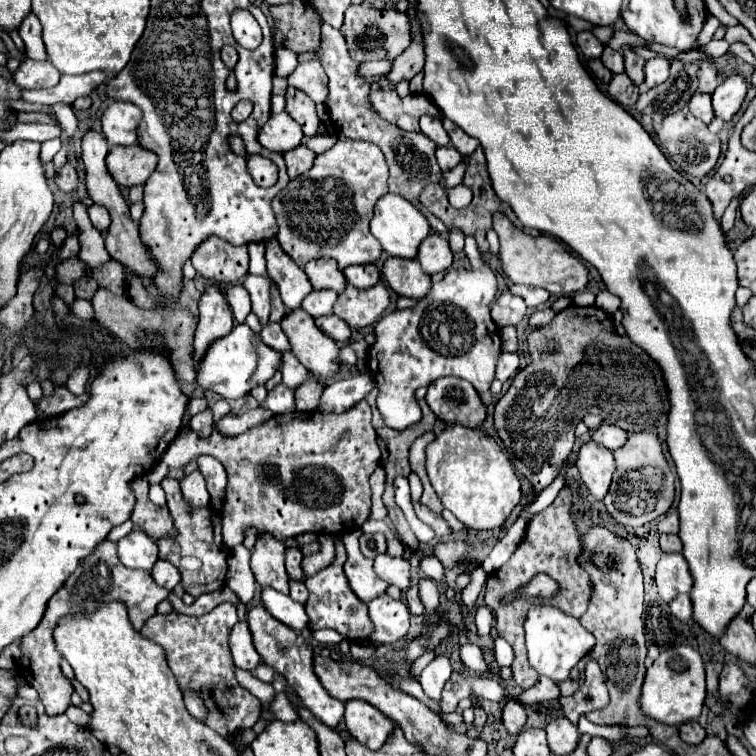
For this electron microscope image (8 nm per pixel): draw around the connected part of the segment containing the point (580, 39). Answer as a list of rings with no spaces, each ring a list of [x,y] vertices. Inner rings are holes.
[[[578,32],[576,36],[576,44],[580,48],[580,52],[584,54],[584,58],[600,58],[604,46],[602,42],[592,34],[592,32]]]

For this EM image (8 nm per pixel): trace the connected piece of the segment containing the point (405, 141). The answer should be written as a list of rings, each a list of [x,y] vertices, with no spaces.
[[[322,24],[320,50],[314,54],[298,56],[298,62],[316,60],[316,58],[322,60],[322,68],[330,80],[328,82],[330,96],[328,96],[326,106],[330,110],[330,120],[334,122],[338,132],[342,132],[346,138],[352,138],[352,140],[366,140],[366,142],[376,144],[384,152],[384,158],[390,168],[388,190],[404,196],[414,206],[418,206],[418,186],[434,184],[434,182],[440,182],[440,178],[442,178],[442,172],[440,172],[440,168],[436,164],[436,156],[434,156],[436,144],[422,132],[404,132],[402,128],[378,118],[378,114],[374,114],[370,110],[370,104],[368,104],[370,84],[364,78],[356,78],[358,62],[354,62],[348,56],[346,40],[344,40],[342,32],[332,28],[330,24]]]

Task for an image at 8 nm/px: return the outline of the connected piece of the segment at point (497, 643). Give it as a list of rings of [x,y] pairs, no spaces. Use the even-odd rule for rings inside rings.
[[[500,636],[494,640],[494,656],[496,656],[496,662],[500,666],[510,666],[512,658],[514,658],[512,646],[504,638],[500,638]]]

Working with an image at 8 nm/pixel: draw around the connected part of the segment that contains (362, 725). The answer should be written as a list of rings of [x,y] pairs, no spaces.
[[[348,700],[344,720],[348,732],[370,750],[378,750],[394,728],[392,720],[386,720],[382,712],[364,700]]]

